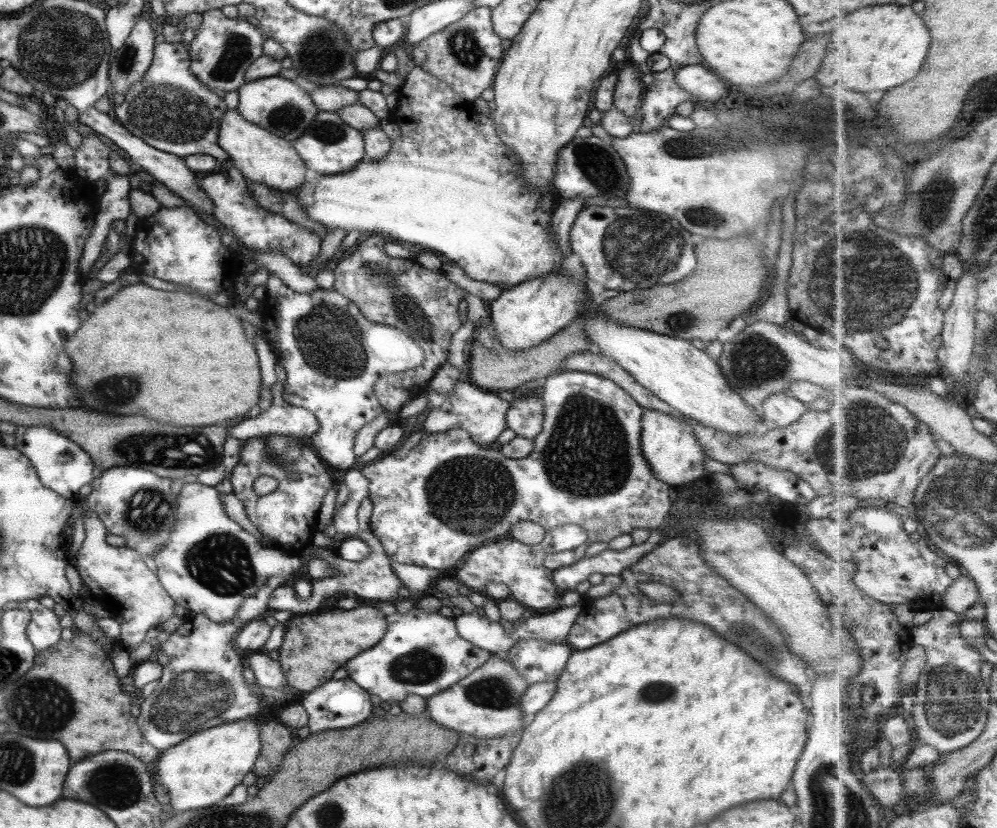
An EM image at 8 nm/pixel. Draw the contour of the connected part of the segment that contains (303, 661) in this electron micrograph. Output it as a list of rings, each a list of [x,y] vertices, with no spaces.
[[[359,606],[347,611],[331,610],[323,614],[292,615],[283,623],[285,634],[279,646],[277,662],[280,664],[283,678],[287,687],[295,689],[300,695],[311,692],[313,689],[331,680],[333,672],[340,668],[345,661],[373,647],[385,635],[385,615],[371,606]]]

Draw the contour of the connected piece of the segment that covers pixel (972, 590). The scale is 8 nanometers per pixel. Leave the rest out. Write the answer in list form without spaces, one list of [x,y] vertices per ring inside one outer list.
[[[964,572],[948,588],[948,594],[945,596],[943,608],[961,615],[963,612],[967,612],[979,600],[981,600],[981,593],[978,582]]]

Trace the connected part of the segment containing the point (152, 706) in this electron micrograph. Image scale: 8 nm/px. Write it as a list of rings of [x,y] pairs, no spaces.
[[[272,576],[267,580],[253,596],[241,602],[235,619],[229,623],[213,623],[201,614],[188,611],[169,638],[156,646],[154,660],[162,666],[161,676],[150,695],[138,701],[140,713],[136,723],[144,742],[161,752],[197,731],[234,720],[252,719],[259,713],[262,697],[245,684],[241,676],[242,654],[231,642],[241,628],[267,615],[270,594],[286,577]]]

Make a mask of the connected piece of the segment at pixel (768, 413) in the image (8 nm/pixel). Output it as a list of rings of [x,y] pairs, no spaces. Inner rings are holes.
[[[778,392],[763,400],[758,407],[762,420],[770,422],[774,428],[782,429],[805,413],[805,406],[786,393]]]

